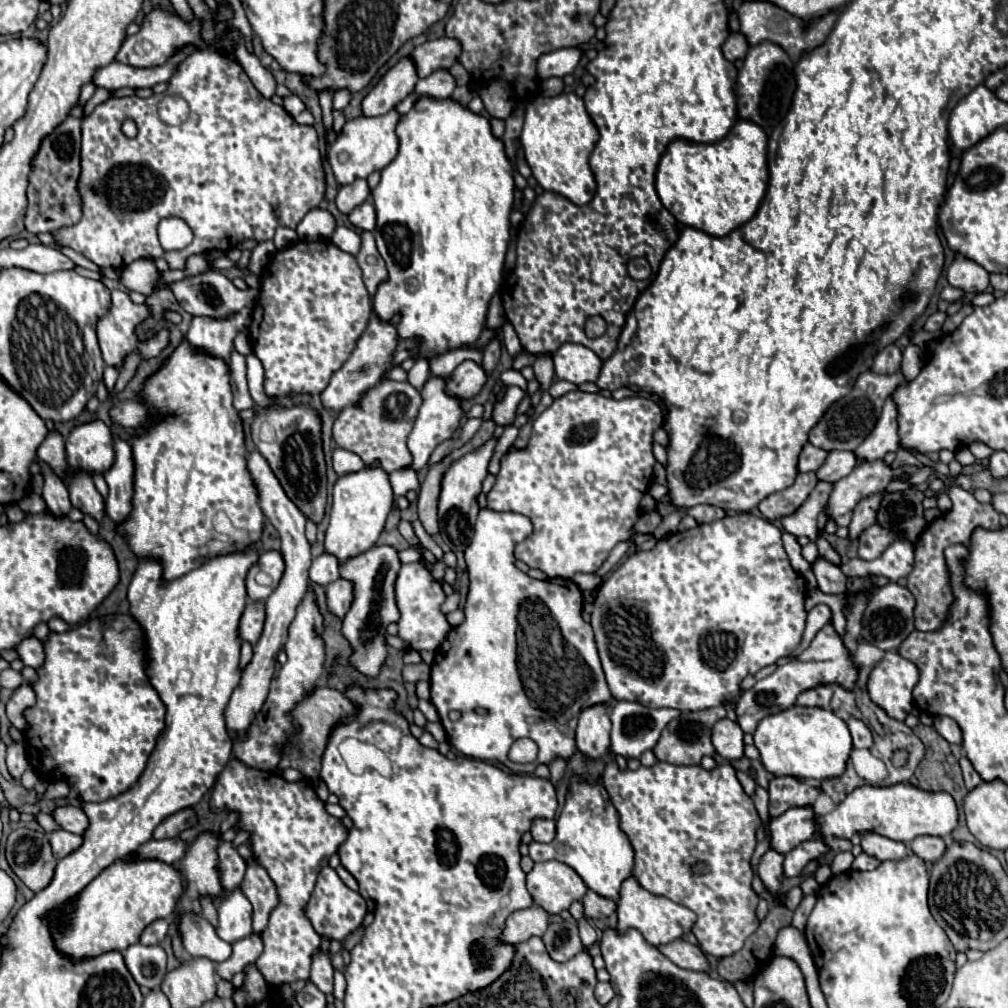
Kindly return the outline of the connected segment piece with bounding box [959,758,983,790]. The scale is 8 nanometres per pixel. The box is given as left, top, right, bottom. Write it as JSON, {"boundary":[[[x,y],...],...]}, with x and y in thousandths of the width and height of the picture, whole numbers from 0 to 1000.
{"boundary":[[[953,752],[951,758],[953,758],[953,764],[955,764],[955,772],[957,772],[959,784],[965,784],[965,780],[969,780],[969,776],[975,776],[973,770],[965,764],[965,760],[963,760],[963,756],[959,752]]]}

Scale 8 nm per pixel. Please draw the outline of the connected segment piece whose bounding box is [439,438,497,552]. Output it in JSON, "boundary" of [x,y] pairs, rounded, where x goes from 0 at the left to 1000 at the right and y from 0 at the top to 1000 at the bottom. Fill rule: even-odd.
{"boundary":[[[485,435],[473,446],[451,456],[439,470],[438,490],[436,490],[436,530],[449,548],[459,548],[469,534],[469,522],[475,510],[473,492],[477,490],[477,480],[483,472],[483,462],[491,448],[491,442],[493,442],[493,435]]]}

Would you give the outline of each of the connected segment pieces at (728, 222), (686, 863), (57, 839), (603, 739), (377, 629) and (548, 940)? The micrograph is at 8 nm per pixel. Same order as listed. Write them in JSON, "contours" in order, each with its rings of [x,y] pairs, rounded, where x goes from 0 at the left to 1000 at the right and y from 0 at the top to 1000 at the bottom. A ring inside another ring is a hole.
{"contours":[[[[731,119],[715,141],[666,141],[654,161],[650,187],[672,220],[697,228],[703,234],[717,236],[747,216],[759,194],[757,181],[761,187],[761,179],[761,135],[749,121]]],[[[606,756],[598,766],[598,776],[606,790],[606,796],[610,796],[616,810],[616,823],[628,839],[628,869],[632,871],[632,875],[646,887],[660,889],[691,907],[688,927],[699,946],[719,950],[735,942],[739,931],[753,919],[749,909],[753,891],[745,881],[747,863],[743,859],[743,853],[751,837],[749,825],[755,817],[755,812],[749,804],[747,794],[737,786],[733,774],[729,772],[729,764],[723,758],[709,760],[707,764],[697,764],[695,760],[670,760],[664,756],[652,756],[646,762],[636,760],[634,764],[626,766],[614,764],[612,758]],[[628,796],[650,796],[646,810],[630,804]]],[[[57,823],[49,827],[51,833],[51,841],[53,841],[53,849],[57,853],[64,851],[64,847],[70,847],[72,843],[76,843],[76,839],[80,839],[80,829],[70,827],[66,823]]],[[[586,700],[576,706],[570,738],[580,754],[594,754],[604,746],[604,726],[602,700]]],[[[372,542],[362,550],[356,550],[342,560],[338,560],[338,573],[350,577],[350,601],[340,613],[338,629],[348,639],[350,647],[346,651],[346,659],[370,675],[376,671],[382,655],[384,655],[384,621],[396,617],[396,603],[392,597],[392,575],[398,563],[396,548],[390,542]]],[[[547,915],[543,925],[539,927],[539,935],[543,938],[545,948],[551,954],[563,954],[574,944],[578,944],[578,937],[574,931],[574,921],[568,915]]]]}

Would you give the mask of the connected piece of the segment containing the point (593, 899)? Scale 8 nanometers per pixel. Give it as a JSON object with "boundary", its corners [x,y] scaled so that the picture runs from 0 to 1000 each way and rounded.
{"boundary":[[[584,883],[576,895],[578,895],[580,911],[588,911],[588,913],[590,913],[590,911],[602,911],[602,909],[610,907],[610,903],[612,903],[610,895],[602,893],[602,891],[596,891],[596,889],[590,887],[588,883]]]}

